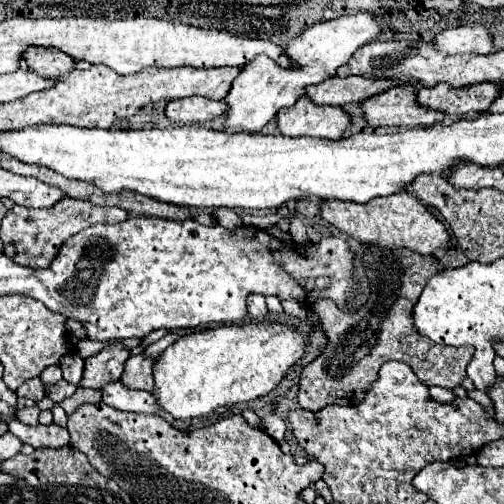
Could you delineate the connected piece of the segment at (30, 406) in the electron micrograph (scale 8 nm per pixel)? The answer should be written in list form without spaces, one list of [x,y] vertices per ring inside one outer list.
[[[19,398],[17,416],[23,420],[23,424],[37,426],[39,424],[39,406],[29,398]]]

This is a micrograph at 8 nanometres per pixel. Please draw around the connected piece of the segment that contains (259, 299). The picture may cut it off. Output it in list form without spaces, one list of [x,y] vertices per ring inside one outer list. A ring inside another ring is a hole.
[[[249,296],[247,298],[247,308],[249,308],[249,320],[251,322],[261,322],[267,316],[267,306],[263,296]]]

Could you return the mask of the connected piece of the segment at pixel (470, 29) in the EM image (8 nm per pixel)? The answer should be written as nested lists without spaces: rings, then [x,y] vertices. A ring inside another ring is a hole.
[[[469,24],[459,28],[443,30],[435,36],[431,46],[443,54],[489,54],[491,52],[491,36],[485,26]]]

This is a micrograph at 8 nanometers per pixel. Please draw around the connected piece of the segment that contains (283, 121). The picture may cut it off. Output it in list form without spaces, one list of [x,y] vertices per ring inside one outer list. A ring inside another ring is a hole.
[[[301,96],[293,106],[279,110],[277,128],[283,136],[317,136],[337,140],[349,126],[349,116],[343,108],[317,106]]]

